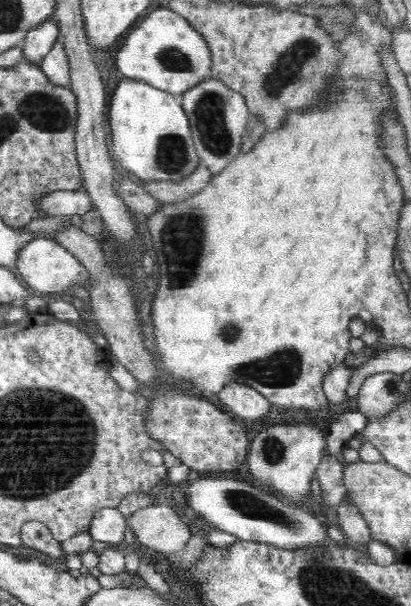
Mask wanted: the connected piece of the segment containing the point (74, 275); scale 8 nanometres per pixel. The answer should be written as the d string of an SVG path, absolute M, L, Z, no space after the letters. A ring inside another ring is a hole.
M51 236L32 239L20 251L20 257L16 259L16 263L18 263L16 275L29 288L35 289L35 293L61 293L67 287L73 287L77 283L83 287L89 287L89 282L91 282L91 289L93 287L91 279L87 281L88 271L84 264L68 248L63 249L63 246Z

